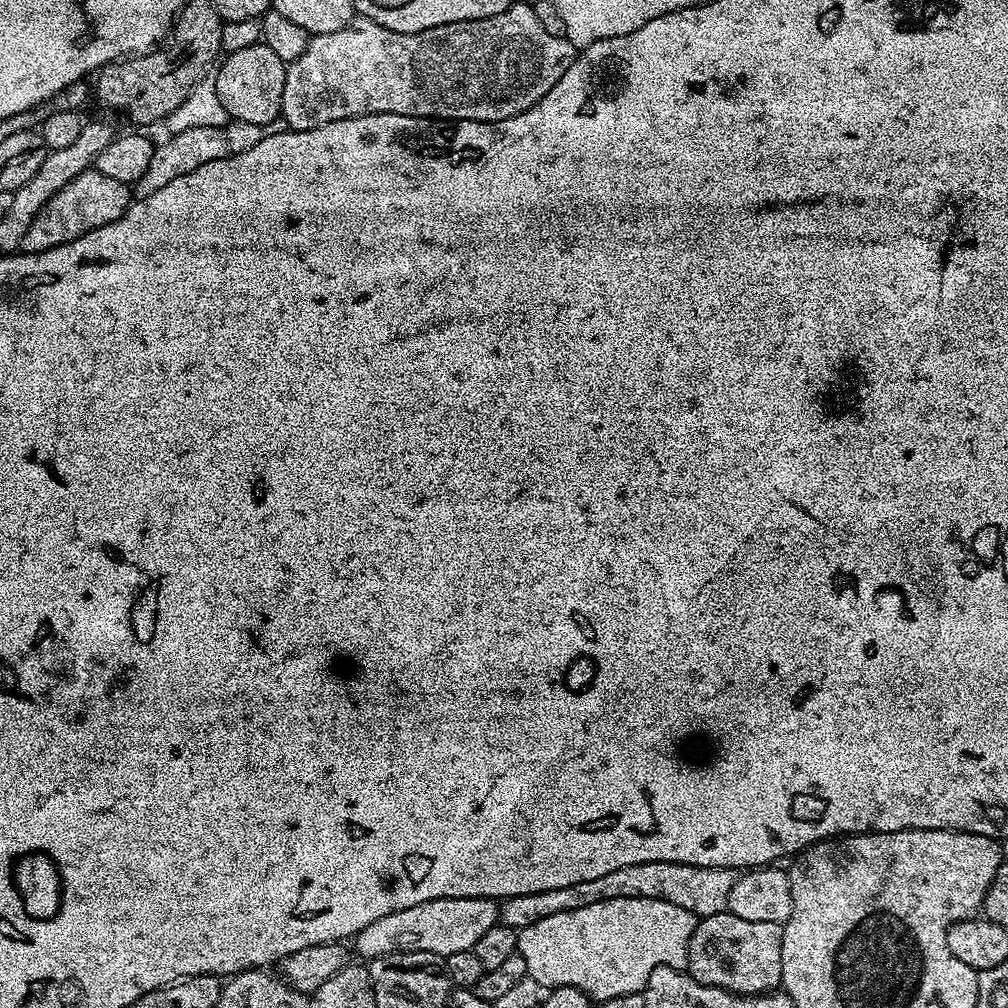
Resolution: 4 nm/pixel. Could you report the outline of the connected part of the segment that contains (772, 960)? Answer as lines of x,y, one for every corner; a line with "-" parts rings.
727,910
705,916
690,938
686,971
698,982
725,988
737,996
762,996
777,991
782,978
783,933
779,924
749,922

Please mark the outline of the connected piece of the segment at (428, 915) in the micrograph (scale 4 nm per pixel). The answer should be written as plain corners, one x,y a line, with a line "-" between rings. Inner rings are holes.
442,898
410,906
406,910
394,910
386,918
374,918
354,938
356,952
365,961
380,956
395,956
401,952
427,952
432,958
446,958
450,954
471,952
478,938
486,934
498,922
498,904
486,898

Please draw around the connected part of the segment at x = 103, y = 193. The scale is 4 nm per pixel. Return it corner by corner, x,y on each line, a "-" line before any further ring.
95,170
82,172
70,182
66,182
66,186
62,186
30,222
22,241
23,251
41,252
70,242
98,226
106,226
122,218
133,199
129,185
122,183
118,178
110,178
107,174

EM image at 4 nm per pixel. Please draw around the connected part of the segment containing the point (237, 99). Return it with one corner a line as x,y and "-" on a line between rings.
262,42
246,46
246,50
227,53
214,72
218,98
222,101
222,106
226,106
226,114
231,119
242,122
274,122
280,116
287,73
286,61
278,58
278,54
274,54
274,50

